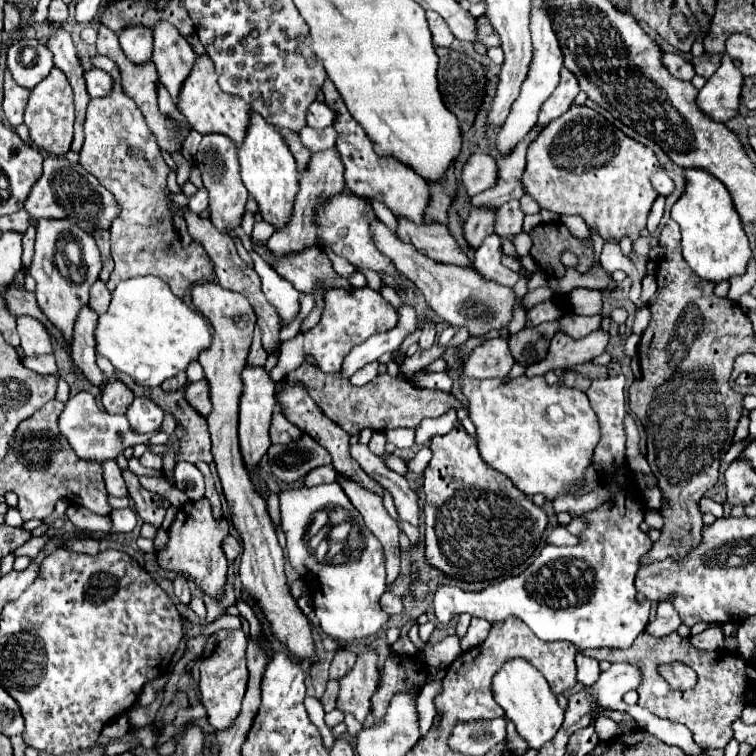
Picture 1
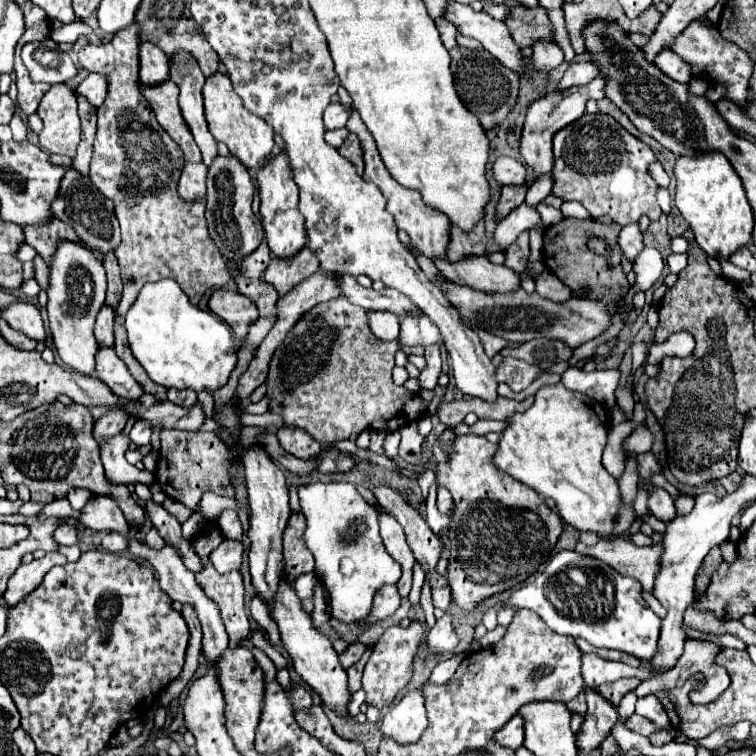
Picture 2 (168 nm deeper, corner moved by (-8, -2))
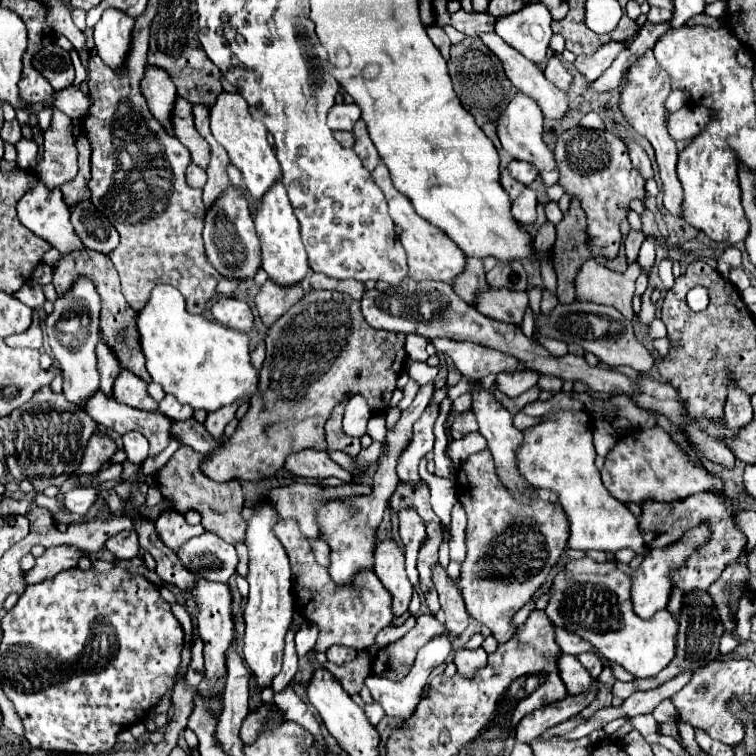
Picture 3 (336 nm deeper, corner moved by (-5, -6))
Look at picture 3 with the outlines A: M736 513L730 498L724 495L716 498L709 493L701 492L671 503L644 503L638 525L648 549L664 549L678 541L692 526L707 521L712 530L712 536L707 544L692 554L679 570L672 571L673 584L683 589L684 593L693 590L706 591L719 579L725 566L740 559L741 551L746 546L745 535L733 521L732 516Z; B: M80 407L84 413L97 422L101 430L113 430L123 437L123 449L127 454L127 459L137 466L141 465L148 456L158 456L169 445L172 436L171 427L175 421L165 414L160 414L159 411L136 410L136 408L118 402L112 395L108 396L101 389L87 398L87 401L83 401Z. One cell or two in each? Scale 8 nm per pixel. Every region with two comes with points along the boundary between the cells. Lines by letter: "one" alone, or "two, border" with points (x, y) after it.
A: one
B: two, border (122, 436), (130, 430), (138, 431), (148, 442), (148, 455)

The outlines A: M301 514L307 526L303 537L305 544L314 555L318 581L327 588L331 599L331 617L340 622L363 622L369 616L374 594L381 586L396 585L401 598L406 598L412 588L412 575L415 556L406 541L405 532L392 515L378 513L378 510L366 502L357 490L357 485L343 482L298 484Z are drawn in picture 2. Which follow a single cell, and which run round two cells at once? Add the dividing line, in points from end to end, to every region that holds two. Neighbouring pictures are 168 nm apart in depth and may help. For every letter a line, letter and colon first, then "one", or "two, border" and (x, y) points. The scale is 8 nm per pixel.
A: two, border (379, 513), (378, 531), (383, 546), (389, 556), (400, 567), (400, 574), (395, 584)

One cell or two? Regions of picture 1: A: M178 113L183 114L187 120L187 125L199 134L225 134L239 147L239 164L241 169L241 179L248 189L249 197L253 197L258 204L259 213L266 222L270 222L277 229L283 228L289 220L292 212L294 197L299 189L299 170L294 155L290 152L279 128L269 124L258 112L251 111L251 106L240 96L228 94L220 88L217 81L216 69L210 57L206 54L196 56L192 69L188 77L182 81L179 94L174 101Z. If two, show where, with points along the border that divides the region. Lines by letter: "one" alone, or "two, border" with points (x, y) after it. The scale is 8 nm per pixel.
A: two, border (250, 110), (245, 135), (239, 147)

